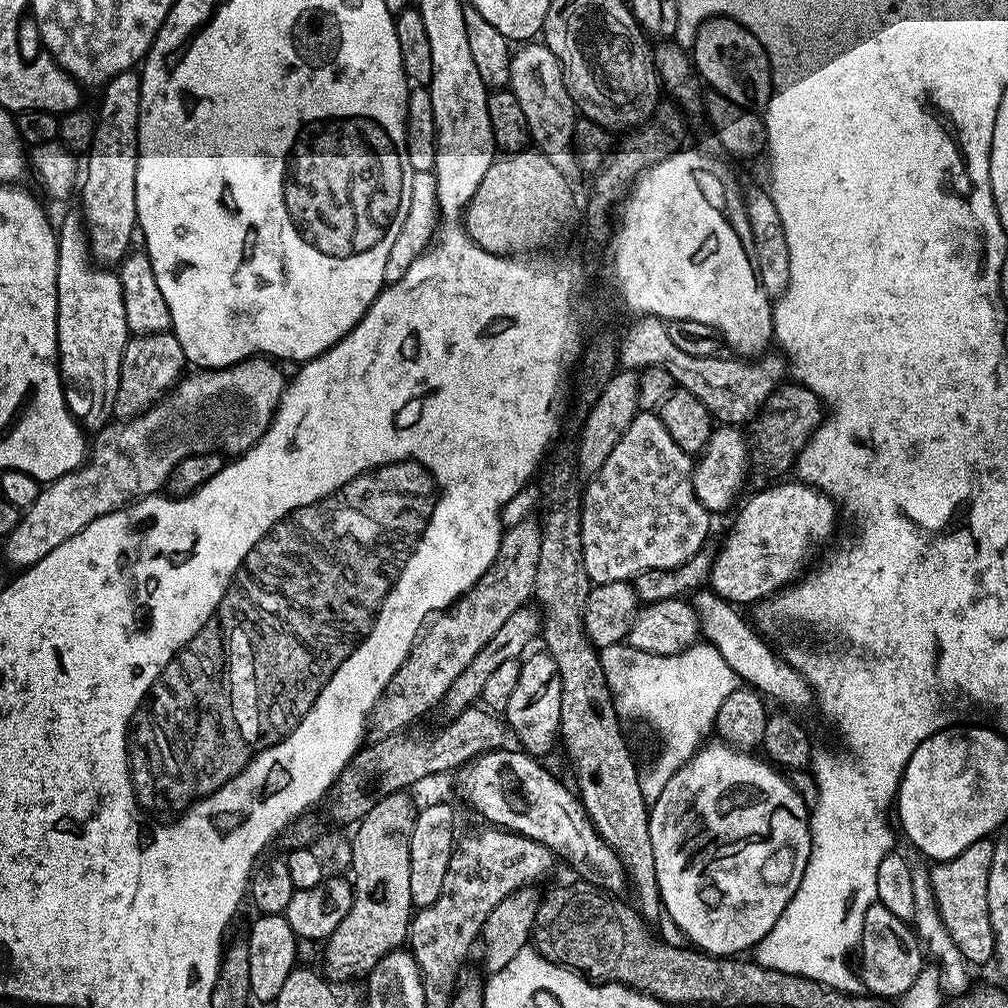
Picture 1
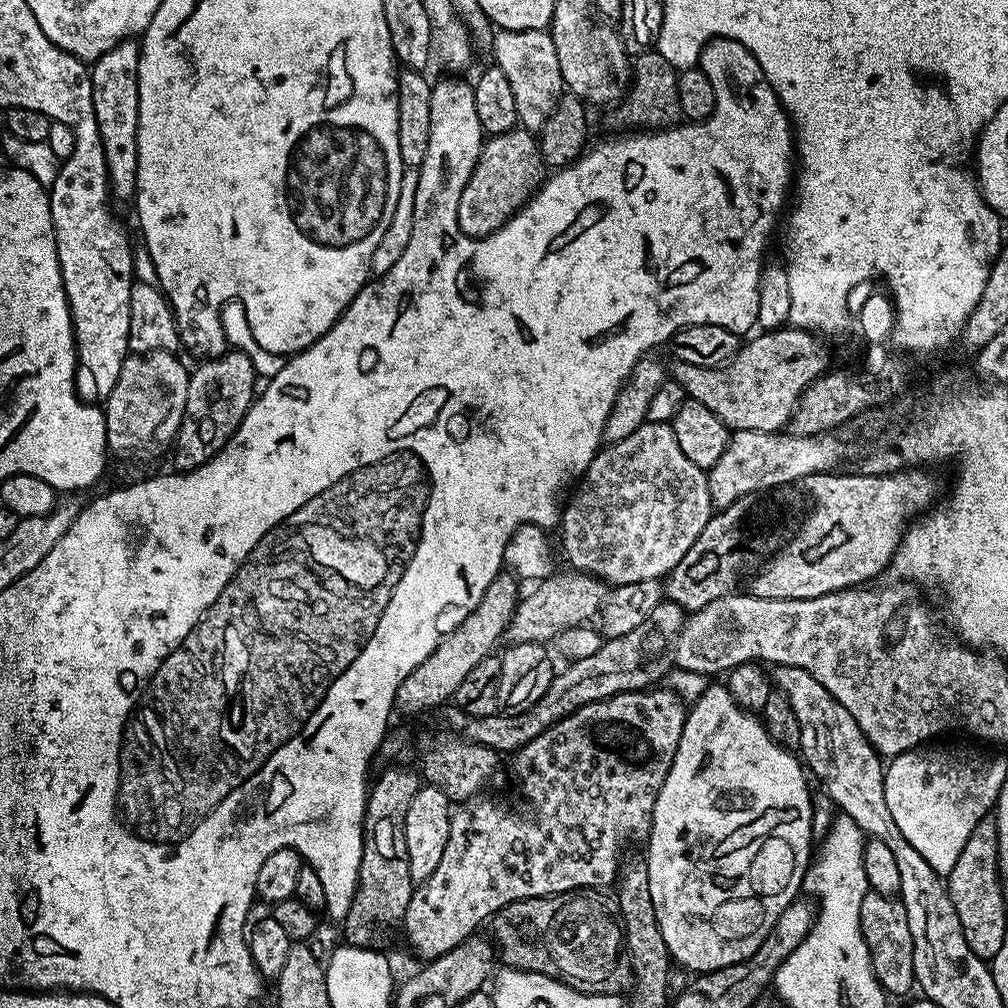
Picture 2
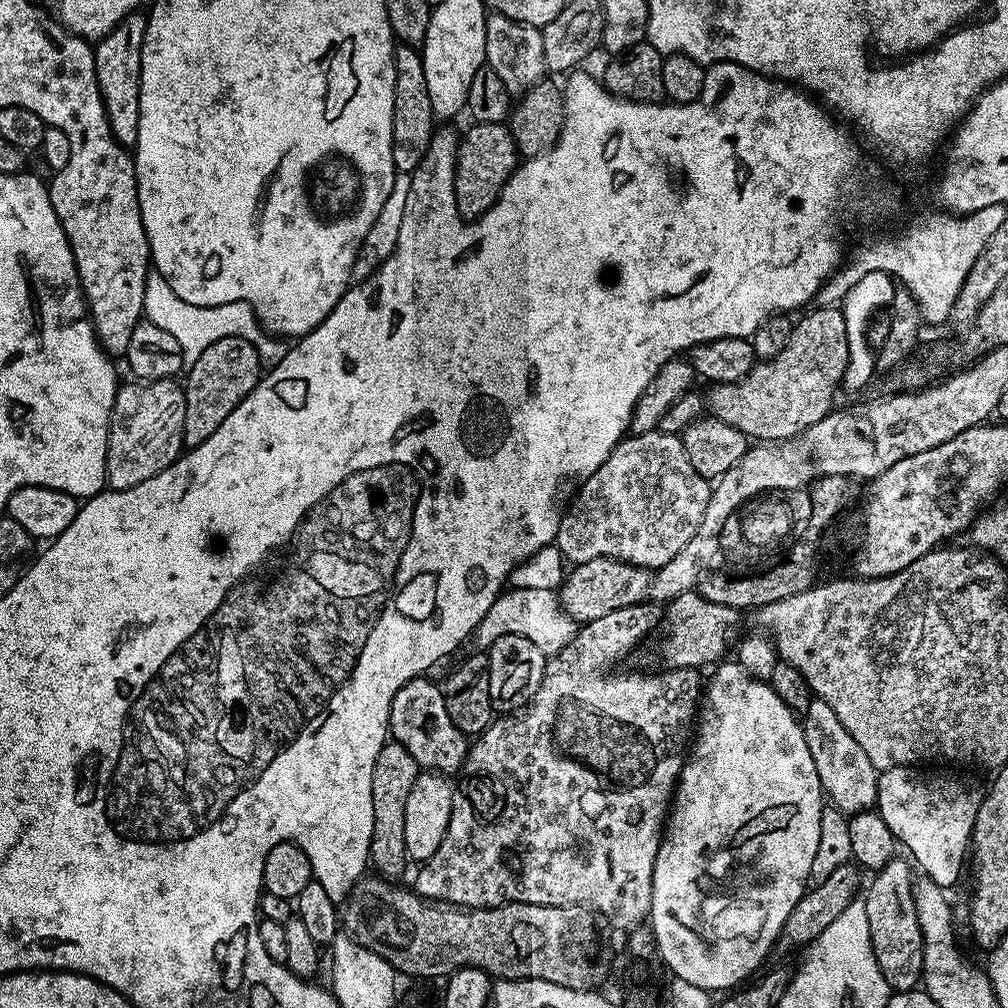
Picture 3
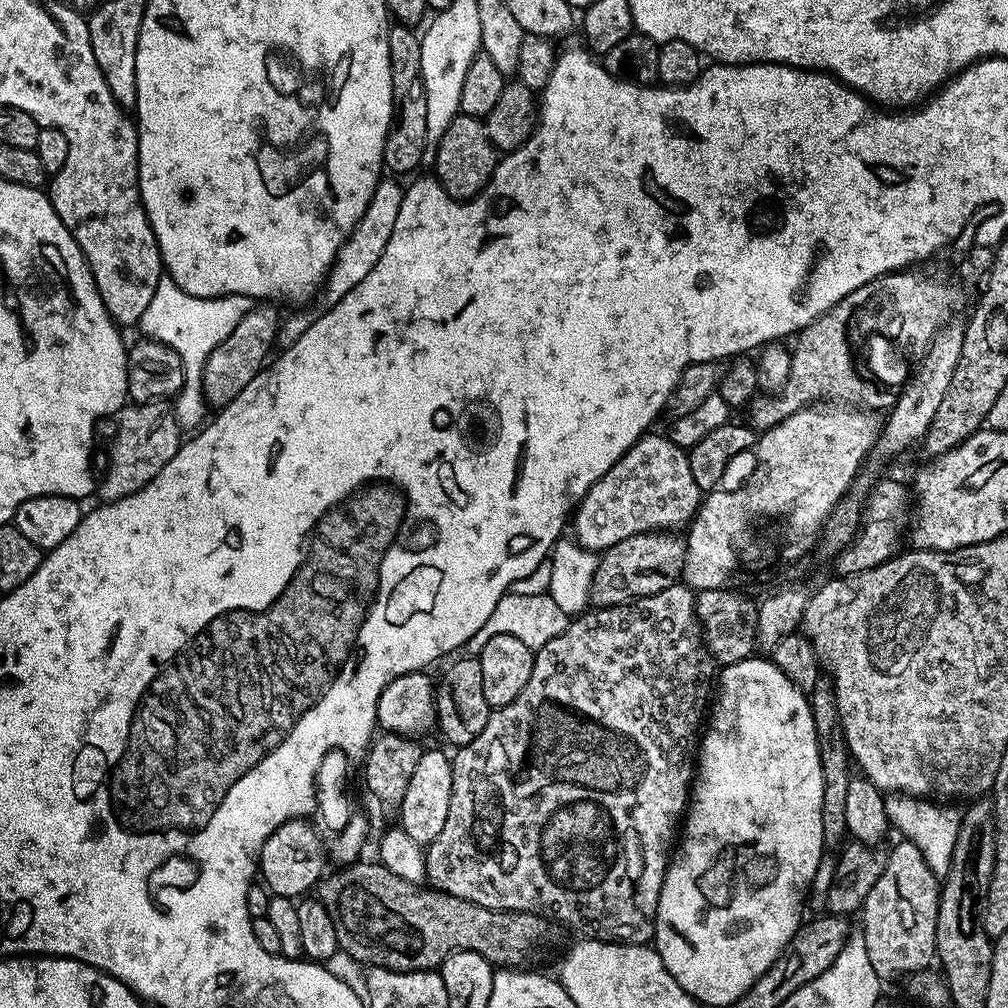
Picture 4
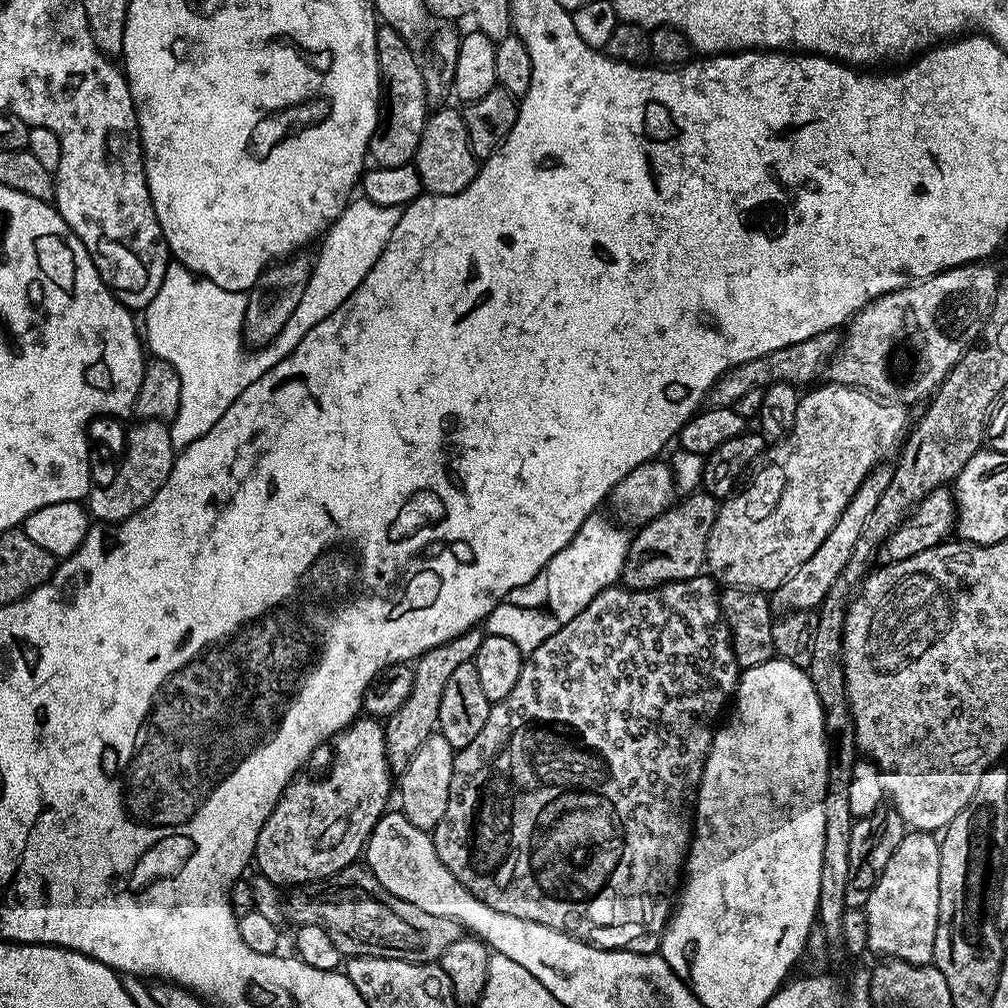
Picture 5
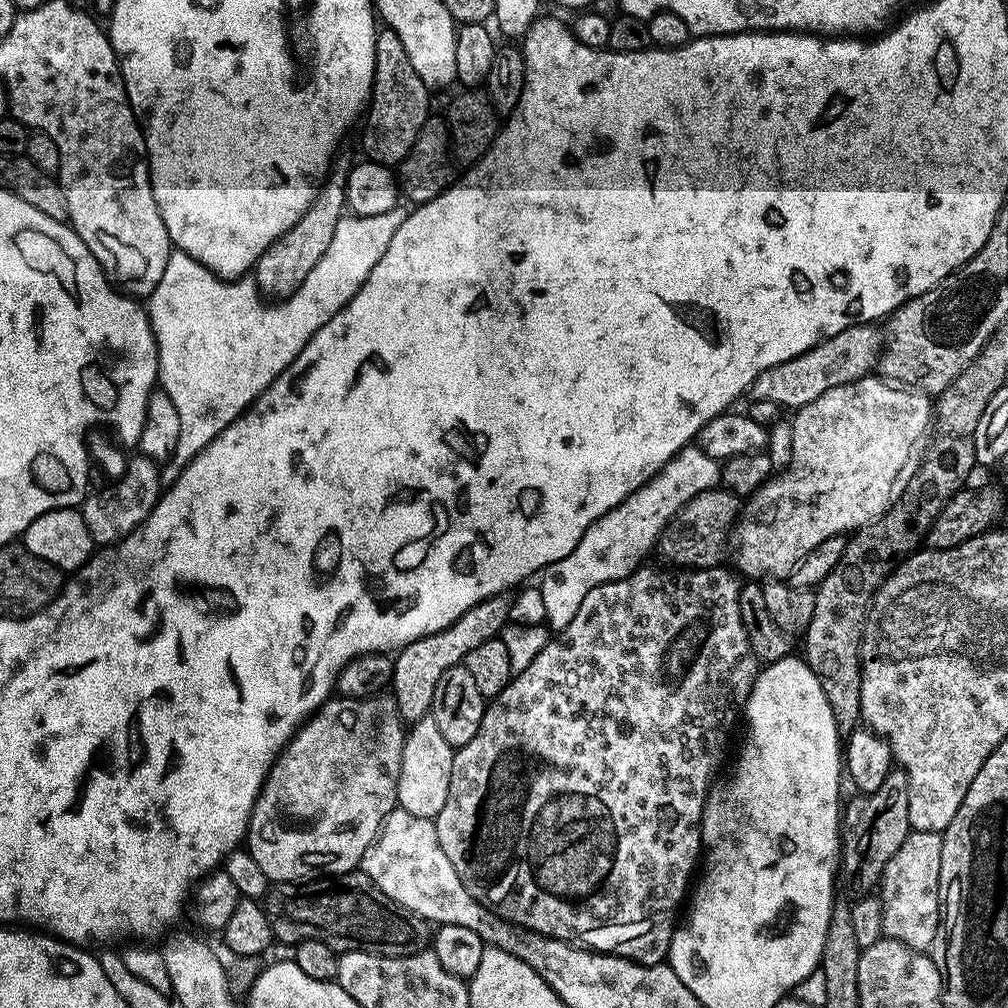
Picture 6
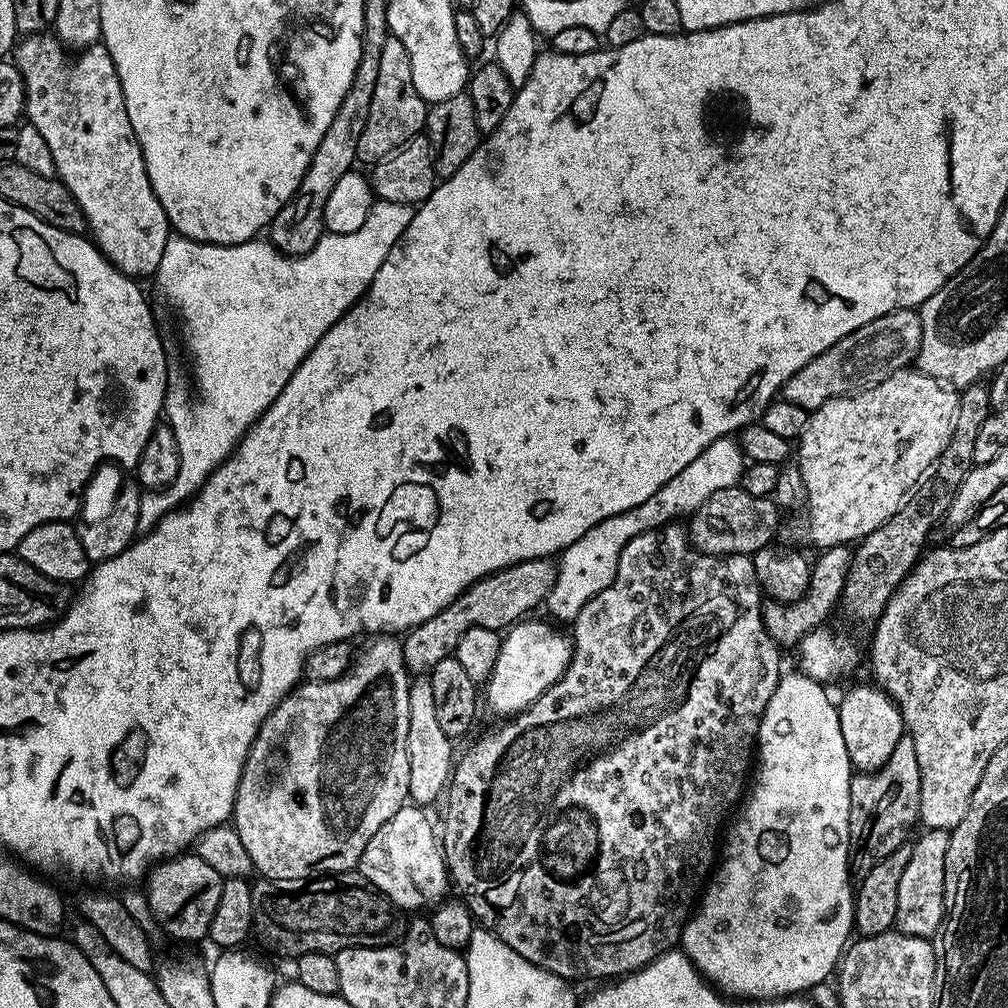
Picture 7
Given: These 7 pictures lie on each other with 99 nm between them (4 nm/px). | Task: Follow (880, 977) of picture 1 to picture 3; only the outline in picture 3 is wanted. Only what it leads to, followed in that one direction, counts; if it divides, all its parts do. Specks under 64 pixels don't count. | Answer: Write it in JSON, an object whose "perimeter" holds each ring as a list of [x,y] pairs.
{"perimeter":[[[893,858],[885,868],[879,869],[863,897],[866,922],[870,922],[870,942],[878,970],[886,978],[892,992],[911,992],[921,983],[924,975],[924,947],[922,930],[918,926],[916,899],[912,893],[914,868],[907,859]]]}

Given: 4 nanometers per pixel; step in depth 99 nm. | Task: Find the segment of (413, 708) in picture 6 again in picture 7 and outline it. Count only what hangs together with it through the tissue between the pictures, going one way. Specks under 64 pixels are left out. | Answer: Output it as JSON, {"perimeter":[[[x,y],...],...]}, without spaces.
{"perimeter":[[[551,559],[522,560],[509,568],[495,569],[490,575],[481,576],[469,584],[466,591],[458,594],[458,598],[447,601],[426,622],[415,625],[403,637],[404,667],[412,674],[427,673],[438,661],[455,653],[458,638],[462,638],[468,628],[486,626],[486,630],[500,632],[535,613],[532,611],[547,601],[548,592],[554,586],[556,564],[548,560]]]}

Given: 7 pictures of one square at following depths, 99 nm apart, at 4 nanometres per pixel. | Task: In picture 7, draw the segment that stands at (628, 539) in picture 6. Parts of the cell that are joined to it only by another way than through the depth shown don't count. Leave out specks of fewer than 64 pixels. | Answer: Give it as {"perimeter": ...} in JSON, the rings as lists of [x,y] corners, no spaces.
{"perimeter":[[[718,436],[709,441],[707,447],[700,449],[691,462],[684,464],[674,478],[663,481],[659,488],[653,488],[642,503],[633,504],[624,512],[614,512],[605,520],[597,520],[594,526],[586,530],[586,534],[578,538],[578,542],[567,545],[559,553],[554,586],[548,592],[546,601],[547,615],[553,621],[575,622],[578,614],[582,614],[582,606],[586,606],[594,594],[602,594],[602,590],[616,581],[618,558],[626,542],[638,538],[638,534],[646,534],[669,523],[673,518],[680,518],[683,512],[694,513],[715,491],[735,487],[745,467],[746,461],[739,443],[733,437]]]}

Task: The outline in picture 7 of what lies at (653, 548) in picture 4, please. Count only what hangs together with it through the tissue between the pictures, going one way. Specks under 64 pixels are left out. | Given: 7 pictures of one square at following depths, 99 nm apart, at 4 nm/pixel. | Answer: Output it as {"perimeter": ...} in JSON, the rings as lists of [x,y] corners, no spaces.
{"perimeter":[[[739,486],[717,490],[691,515],[688,522],[689,540],[693,548],[711,556],[751,556],[769,547],[780,524],[781,509],[771,496],[746,494]]]}

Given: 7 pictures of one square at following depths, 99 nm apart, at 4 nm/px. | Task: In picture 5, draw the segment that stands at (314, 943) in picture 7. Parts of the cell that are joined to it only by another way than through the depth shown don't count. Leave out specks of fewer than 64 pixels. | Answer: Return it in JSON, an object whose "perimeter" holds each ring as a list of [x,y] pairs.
{"perimeter":[[[366,866],[343,868],[333,876],[314,880],[307,886],[293,887],[289,892],[292,893],[289,896],[287,893],[284,900],[285,917],[293,920],[296,926],[322,926],[344,958],[373,956],[431,964],[439,961],[446,946],[462,935],[458,922],[438,918],[438,914],[426,914],[426,910],[418,910],[414,902],[390,894]]]}

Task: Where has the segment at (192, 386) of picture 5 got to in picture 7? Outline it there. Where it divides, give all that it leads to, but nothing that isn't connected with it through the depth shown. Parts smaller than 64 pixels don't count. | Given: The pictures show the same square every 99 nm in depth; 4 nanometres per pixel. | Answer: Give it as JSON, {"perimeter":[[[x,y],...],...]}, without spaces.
{"perimeter":[[[377,199],[370,210],[370,218],[366,218],[366,222],[362,222],[362,227],[359,230],[354,230],[354,234],[328,232],[314,246],[314,250],[310,250],[302,256],[279,252],[271,242],[264,238],[253,238],[241,244],[203,244],[179,234],[169,235],[166,250],[162,250],[162,262],[158,262],[154,283],[160,287],[161,294],[168,299],[169,306],[180,315],[180,324],[184,327],[184,340],[188,343],[189,354],[192,355],[192,376],[196,379],[196,392],[200,397],[196,400],[196,409],[192,409],[188,405],[187,398],[182,393],[176,392],[176,390],[169,391],[166,397],[166,422],[174,430],[174,438],[178,442],[180,465],[178,466],[178,474],[171,486],[159,492],[145,491],[141,495],[138,508],[138,524],[136,526],[139,533],[143,534],[155,528],[157,522],[166,513],[175,511],[189,497],[199,492],[200,487],[208,479],[208,475],[236,451],[236,446],[240,443],[241,438],[259,420],[261,414],[271,406],[274,398],[278,398],[278,394],[282,394],[286,382],[290,382],[294,370],[300,368],[306,354],[310,354],[310,350],[314,350],[314,346],[322,338],[322,334],[326,334],[326,330],[330,330],[330,326],[334,326],[334,322],[338,322],[342,318],[342,314],[349,312],[356,305],[357,300],[367,292],[370,282],[374,282],[374,274],[378,274],[378,266],[382,266],[382,262],[386,262],[390,250],[402,238],[406,226],[412,224],[413,211],[413,205]]]}

